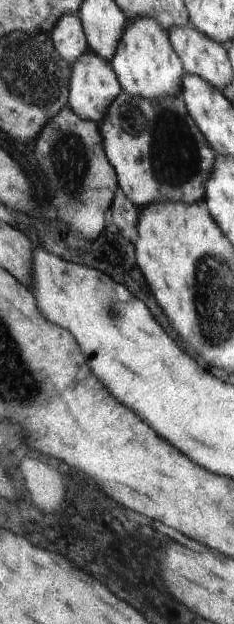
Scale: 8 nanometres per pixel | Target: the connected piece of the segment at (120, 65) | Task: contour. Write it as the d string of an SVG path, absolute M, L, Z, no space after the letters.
M139 17L129 21L111 65L127 95L153 101L157 97L177 97L183 90L185 73L181 61L171 47L168 31L159 27L154 18Z

